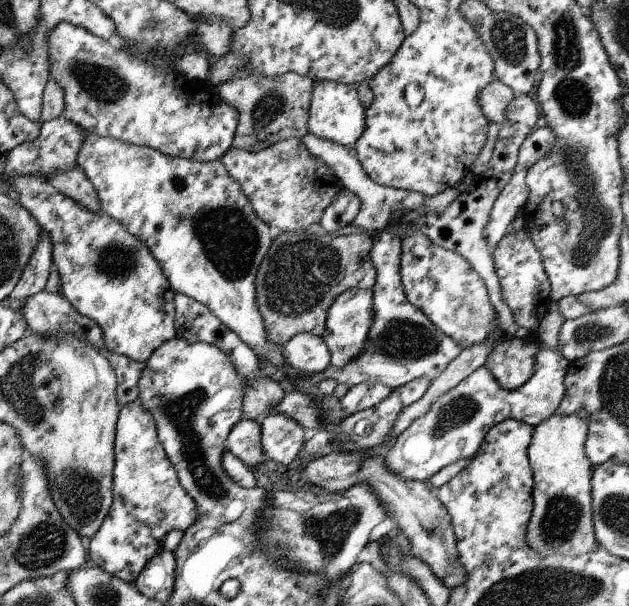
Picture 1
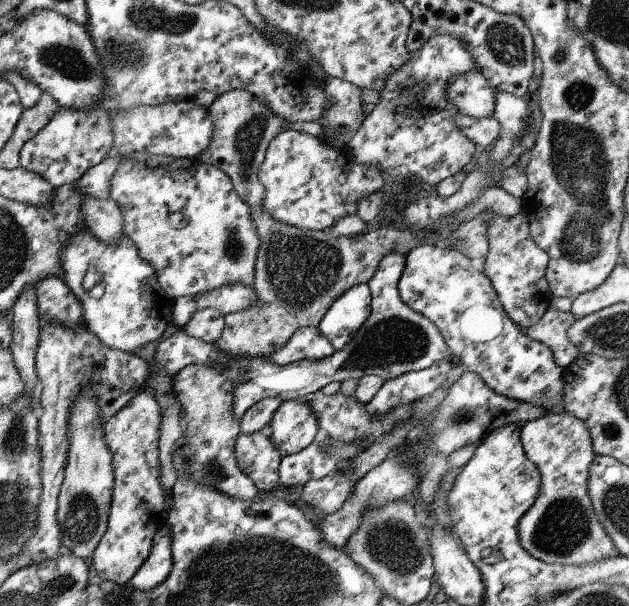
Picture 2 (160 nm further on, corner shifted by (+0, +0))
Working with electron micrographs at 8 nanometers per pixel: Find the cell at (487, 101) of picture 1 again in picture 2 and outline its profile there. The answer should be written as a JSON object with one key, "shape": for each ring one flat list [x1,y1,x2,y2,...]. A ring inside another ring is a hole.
{"shape":[[469,69,446,84,446,97,456,110,471,118,488,117,494,109,496,88,491,88,480,72]]}

